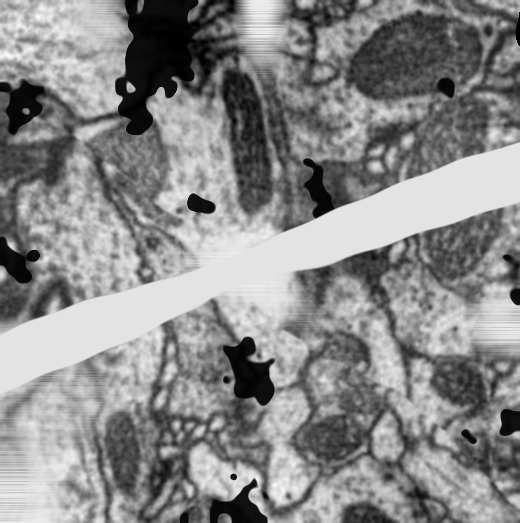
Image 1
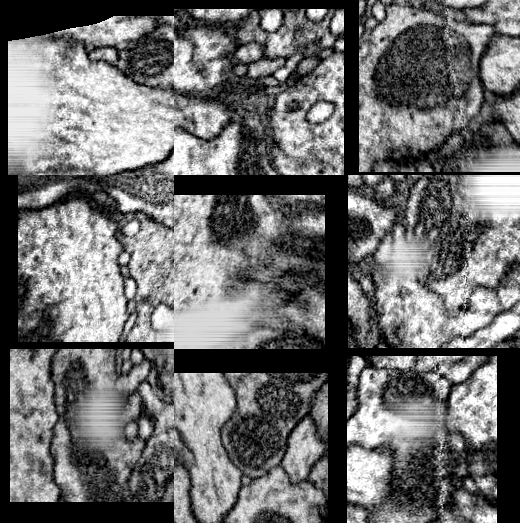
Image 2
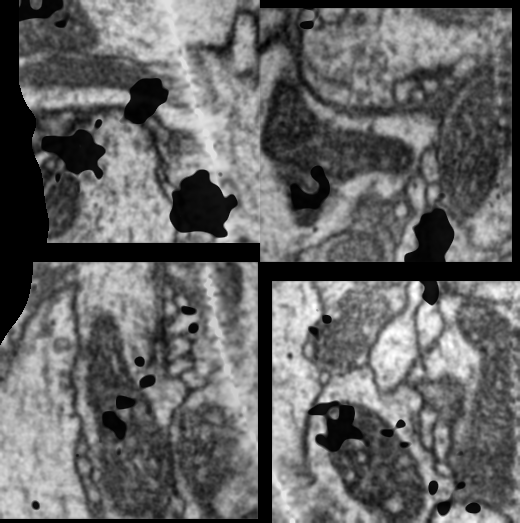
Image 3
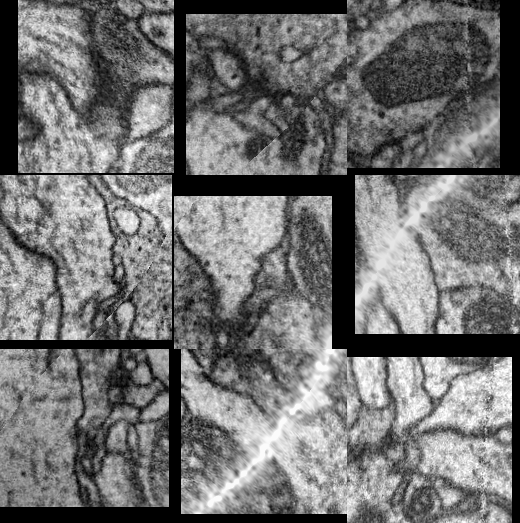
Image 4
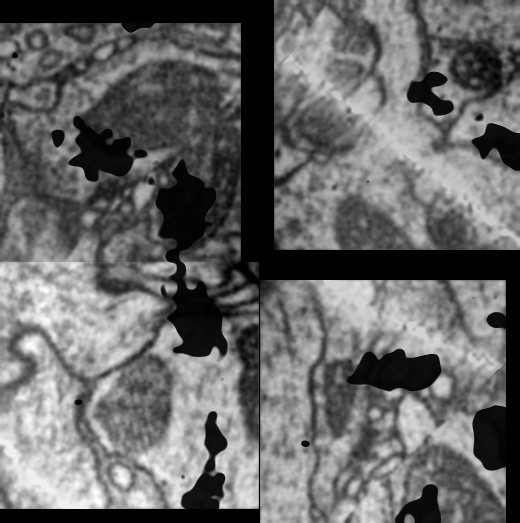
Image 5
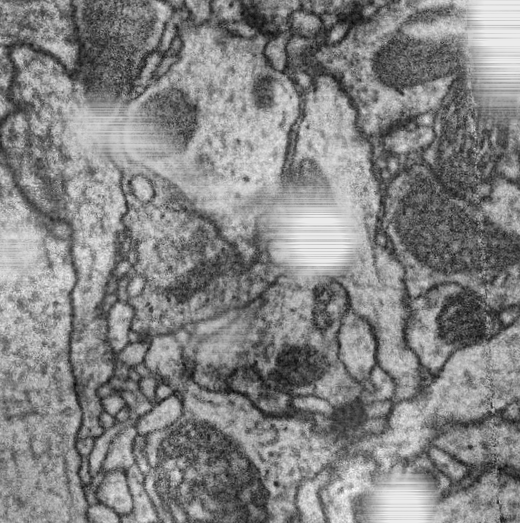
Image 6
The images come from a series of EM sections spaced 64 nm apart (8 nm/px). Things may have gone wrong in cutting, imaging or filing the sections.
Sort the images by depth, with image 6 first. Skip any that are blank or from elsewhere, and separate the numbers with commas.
6, 4, 5, 1, 2, 3

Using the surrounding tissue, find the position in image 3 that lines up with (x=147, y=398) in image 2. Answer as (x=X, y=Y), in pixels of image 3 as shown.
(x=195, y=348)

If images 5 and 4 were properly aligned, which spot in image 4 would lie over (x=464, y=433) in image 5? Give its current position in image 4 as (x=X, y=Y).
(x=216, y=407)

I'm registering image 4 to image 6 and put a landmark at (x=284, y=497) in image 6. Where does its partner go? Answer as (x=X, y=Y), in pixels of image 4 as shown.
(x=315, y=508)

